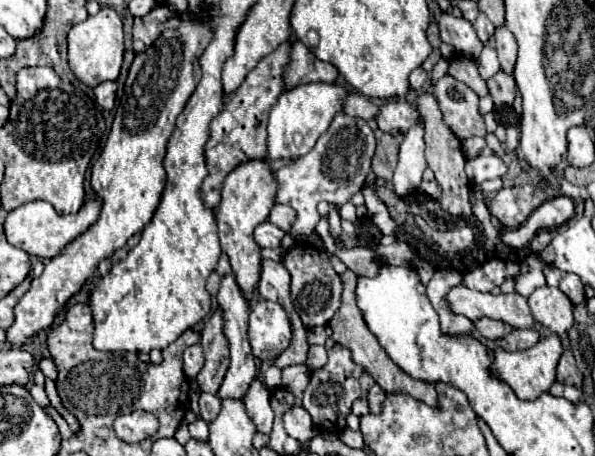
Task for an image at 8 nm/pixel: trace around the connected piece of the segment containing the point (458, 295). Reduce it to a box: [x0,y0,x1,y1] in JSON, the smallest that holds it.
[447,285,533,329]

